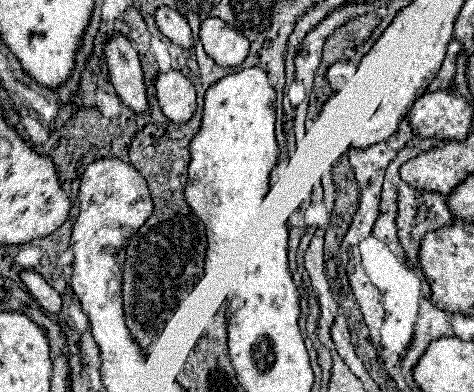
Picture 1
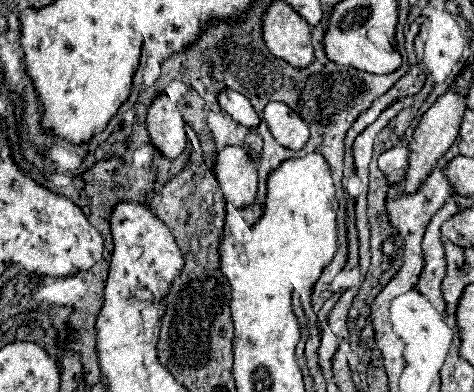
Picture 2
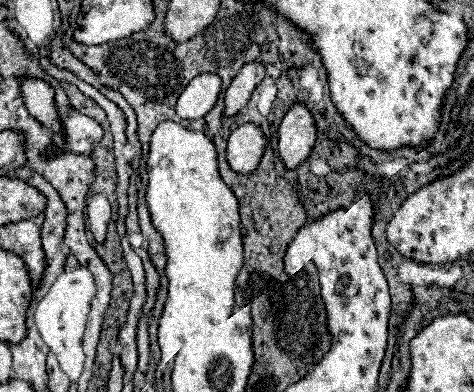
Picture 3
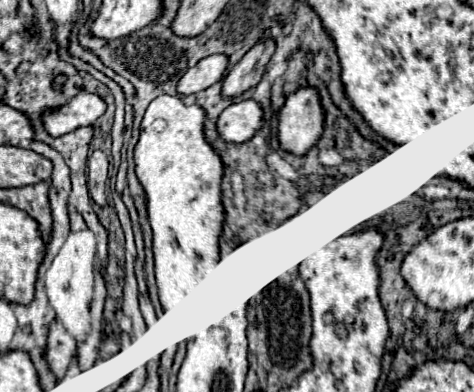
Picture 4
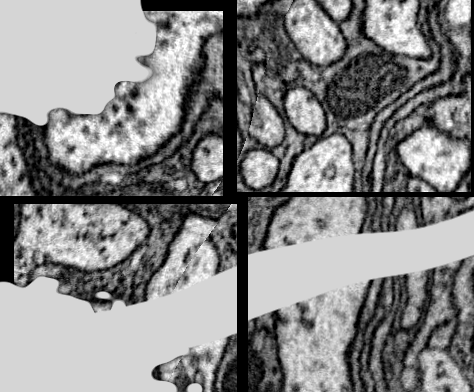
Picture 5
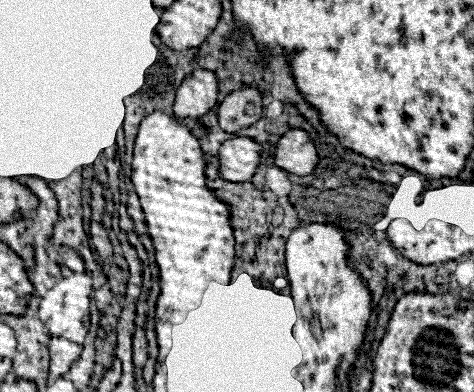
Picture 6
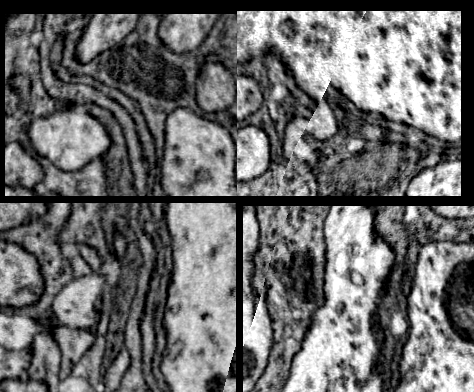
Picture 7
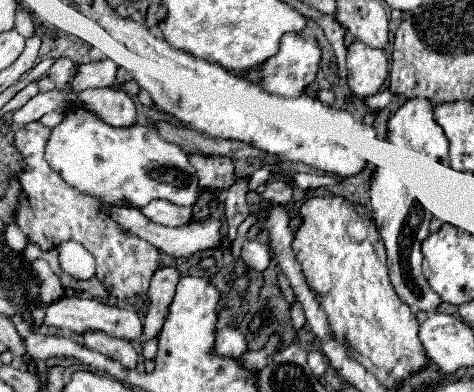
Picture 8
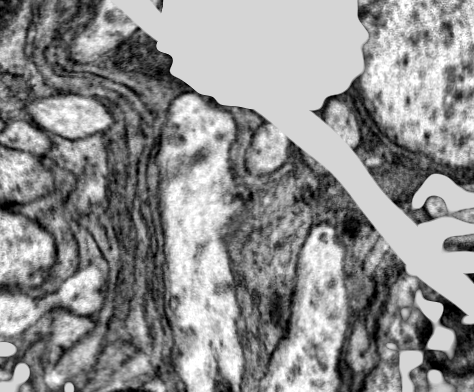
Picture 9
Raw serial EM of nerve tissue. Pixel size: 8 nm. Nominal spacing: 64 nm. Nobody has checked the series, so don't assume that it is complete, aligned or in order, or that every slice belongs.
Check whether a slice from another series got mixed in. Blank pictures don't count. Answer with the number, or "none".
8

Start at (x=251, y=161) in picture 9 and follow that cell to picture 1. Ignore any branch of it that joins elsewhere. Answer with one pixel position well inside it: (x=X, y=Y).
(x=176, y=98)

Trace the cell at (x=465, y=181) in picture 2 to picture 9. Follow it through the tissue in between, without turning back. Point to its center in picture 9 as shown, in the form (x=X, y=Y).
(x=22, y=136)

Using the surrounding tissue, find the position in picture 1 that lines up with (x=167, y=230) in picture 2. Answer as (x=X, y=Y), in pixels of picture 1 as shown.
(x=140, y=183)

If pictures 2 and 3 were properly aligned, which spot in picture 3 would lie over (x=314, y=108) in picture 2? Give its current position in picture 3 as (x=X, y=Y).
(x=172, y=77)

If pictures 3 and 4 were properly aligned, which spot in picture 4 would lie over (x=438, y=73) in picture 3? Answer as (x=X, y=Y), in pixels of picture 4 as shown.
(x=460, y=70)

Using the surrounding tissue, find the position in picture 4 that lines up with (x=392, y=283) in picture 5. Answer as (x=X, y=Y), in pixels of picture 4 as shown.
(x=114, y=174)

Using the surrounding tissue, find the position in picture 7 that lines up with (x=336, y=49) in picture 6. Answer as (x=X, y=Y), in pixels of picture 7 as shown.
(x=335, y=29)

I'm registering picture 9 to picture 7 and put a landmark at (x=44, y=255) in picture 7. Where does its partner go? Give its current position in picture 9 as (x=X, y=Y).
(x=62, y=234)

